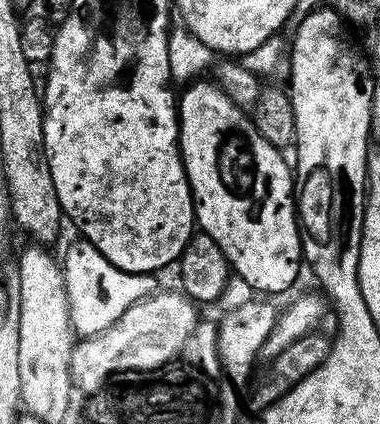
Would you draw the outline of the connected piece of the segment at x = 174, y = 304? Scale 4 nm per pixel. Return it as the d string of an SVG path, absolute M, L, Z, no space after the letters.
M181 293L149 298L132 303L123 317L115 321L115 325L74 346L73 354L69 357L71 374L75 383L86 393L100 392L106 386L104 383L108 381L109 375L116 371L156 371L164 368L168 359L176 360L180 356L184 341L191 336L199 320L198 308Z

